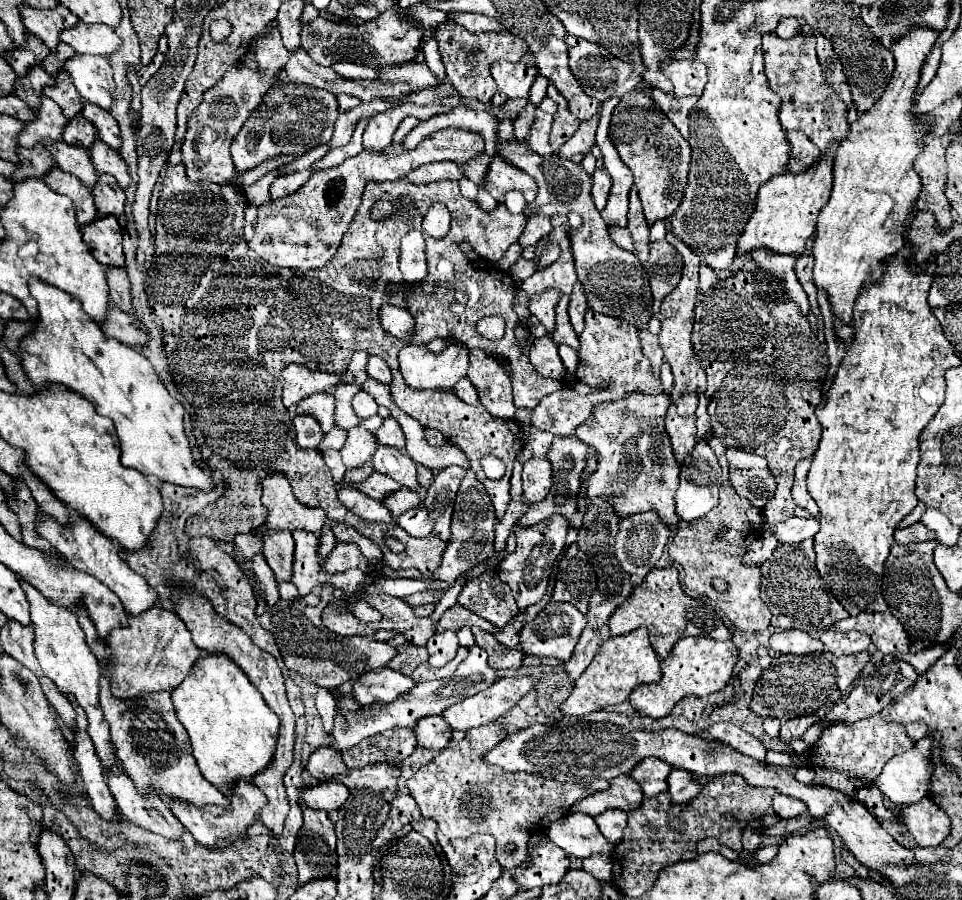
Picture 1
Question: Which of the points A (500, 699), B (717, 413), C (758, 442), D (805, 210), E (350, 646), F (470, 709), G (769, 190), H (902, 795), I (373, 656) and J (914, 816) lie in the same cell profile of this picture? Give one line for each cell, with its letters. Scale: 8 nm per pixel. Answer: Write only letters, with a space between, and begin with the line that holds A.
A F
B C
D G
E I
H
J

